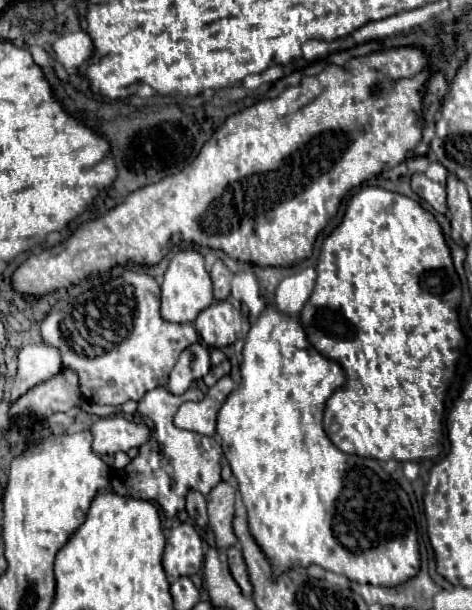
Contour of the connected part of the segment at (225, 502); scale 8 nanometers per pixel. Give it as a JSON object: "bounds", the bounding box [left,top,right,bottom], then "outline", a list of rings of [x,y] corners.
{"bounds":[207,482,237,548],"outline":[[[219,482],[207,496],[209,526],[215,534],[217,548],[237,546],[237,536],[233,532],[235,518],[235,488],[227,482]]]}

